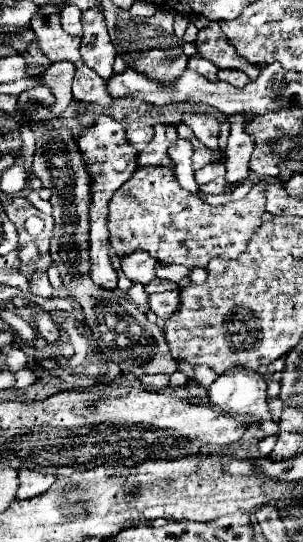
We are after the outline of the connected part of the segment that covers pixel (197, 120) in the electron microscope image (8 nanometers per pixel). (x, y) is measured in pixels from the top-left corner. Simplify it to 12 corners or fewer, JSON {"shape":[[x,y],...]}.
{"shape":[[183,115],[195,137],[218,156],[225,158],[218,145],[219,123],[211,115]]}

